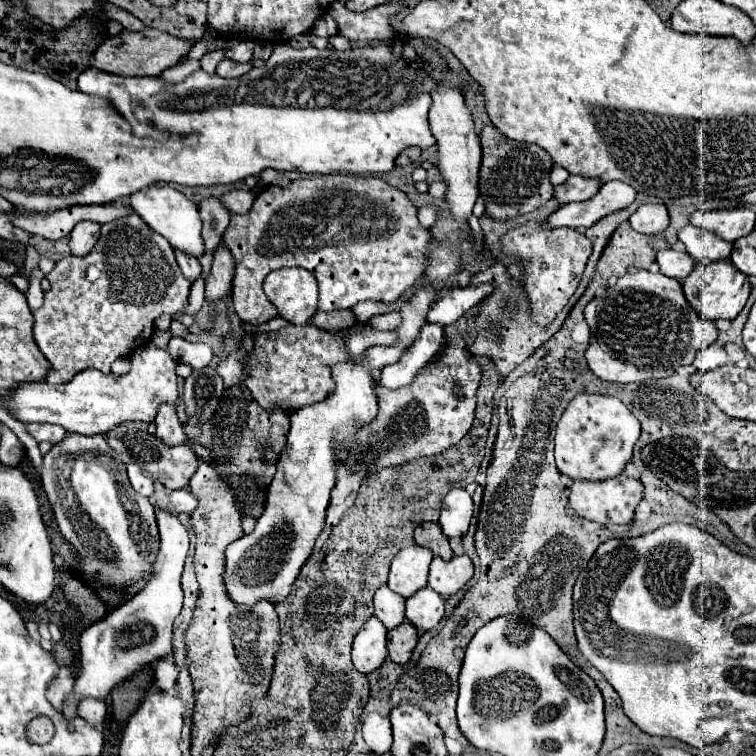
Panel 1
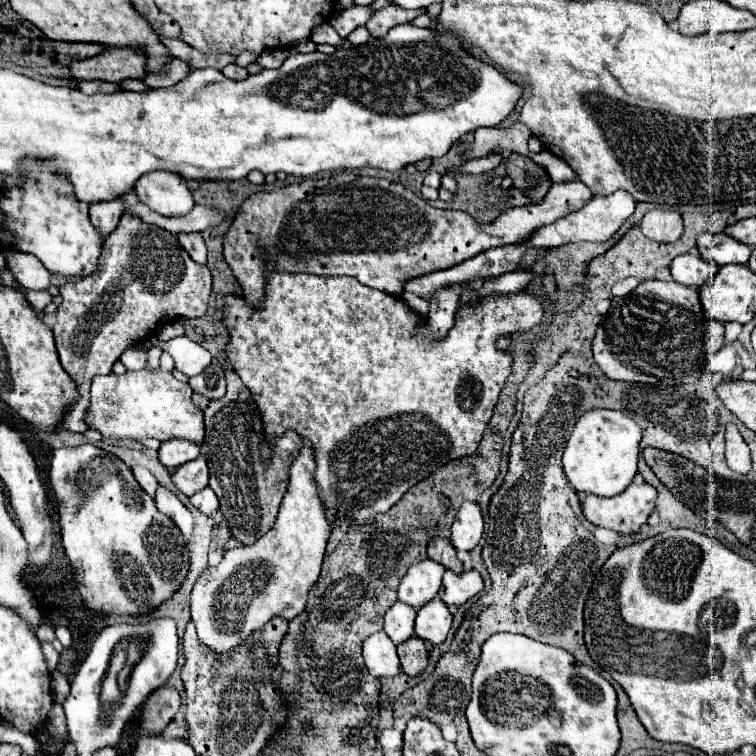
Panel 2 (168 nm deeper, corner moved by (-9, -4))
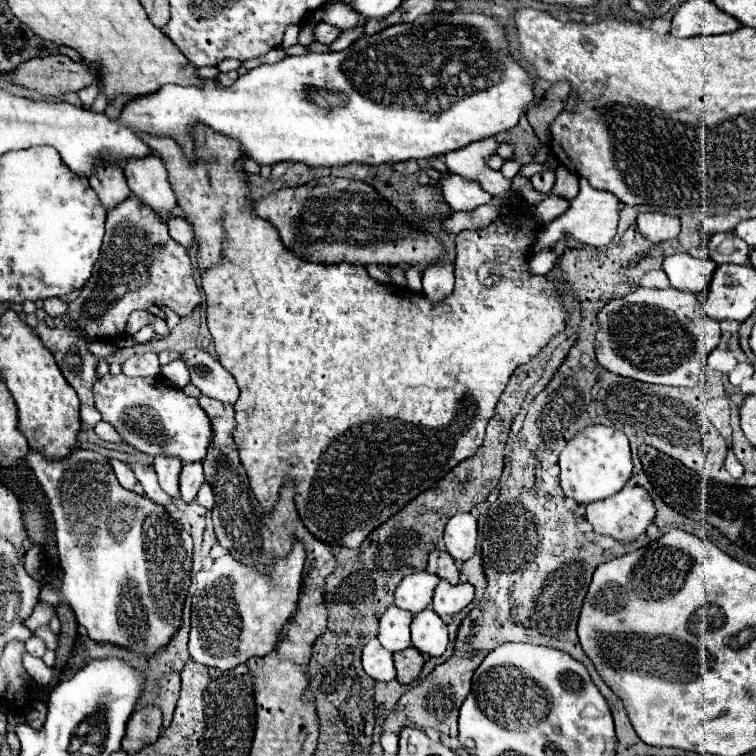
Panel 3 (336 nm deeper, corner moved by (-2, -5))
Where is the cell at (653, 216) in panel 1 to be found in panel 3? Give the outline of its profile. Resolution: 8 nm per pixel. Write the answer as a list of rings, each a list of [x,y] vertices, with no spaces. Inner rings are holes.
[[[641,213],[637,217],[639,231],[645,239],[651,243],[661,243],[667,239],[673,239],[681,231],[681,223],[677,217],[665,215],[665,213]]]

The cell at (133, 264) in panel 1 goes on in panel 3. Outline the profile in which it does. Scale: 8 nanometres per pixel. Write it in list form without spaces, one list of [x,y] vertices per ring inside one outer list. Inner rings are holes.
[[[137,197],[125,199],[117,207],[109,209],[103,249],[93,267],[93,275],[81,289],[79,297],[69,303],[71,327],[63,319],[55,319],[53,329],[45,323],[37,325],[39,339],[57,359],[57,365],[67,383],[79,393],[81,423],[85,427],[93,427],[101,421],[101,413],[95,409],[93,401],[97,359],[89,353],[87,345],[95,339],[113,339],[117,335],[125,335],[127,317],[135,309],[147,311],[153,305],[169,307],[177,315],[185,317],[199,305],[199,301],[201,295],[193,279],[187,249],[169,237],[161,215],[149,209],[143,201],[137,201]]]

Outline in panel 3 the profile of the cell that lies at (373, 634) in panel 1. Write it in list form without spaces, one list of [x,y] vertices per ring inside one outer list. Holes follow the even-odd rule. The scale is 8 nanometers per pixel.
[[[371,639],[363,649],[363,669],[365,673],[375,681],[393,681],[395,679],[395,667],[393,667],[393,655],[381,647],[379,639]]]

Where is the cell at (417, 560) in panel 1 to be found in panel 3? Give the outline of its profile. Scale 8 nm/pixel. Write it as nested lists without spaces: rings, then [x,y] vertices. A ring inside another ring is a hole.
[[[427,571],[407,575],[405,581],[401,581],[395,591],[395,605],[411,613],[419,613],[427,609],[437,583],[439,583],[439,577]]]

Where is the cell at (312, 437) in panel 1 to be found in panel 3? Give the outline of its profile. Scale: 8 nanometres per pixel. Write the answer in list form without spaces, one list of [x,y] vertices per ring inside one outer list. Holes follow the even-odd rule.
[[[295,541],[293,551],[285,559],[267,567],[265,573],[241,565],[229,553],[217,559],[211,571],[199,571],[197,591],[191,599],[191,659],[207,667],[229,671],[251,657],[265,657],[273,649],[281,627],[297,609],[303,563],[305,549]]]

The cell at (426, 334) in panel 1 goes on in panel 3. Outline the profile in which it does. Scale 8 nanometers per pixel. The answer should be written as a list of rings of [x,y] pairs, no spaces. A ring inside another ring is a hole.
[[[447,261],[429,265],[423,271],[423,293],[433,301],[447,297],[453,291],[453,281],[455,281],[453,271],[455,271],[453,263],[447,263]]]

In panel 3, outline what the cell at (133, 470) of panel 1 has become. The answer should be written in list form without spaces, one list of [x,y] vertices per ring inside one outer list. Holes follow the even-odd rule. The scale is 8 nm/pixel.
[[[109,459],[109,463],[111,463],[111,467],[113,467],[115,475],[117,475],[117,481],[119,481],[125,489],[129,489],[129,491],[133,491],[133,493],[137,493],[137,495],[143,495],[141,483],[135,479],[133,471],[131,471],[125,463],[121,463],[119,459]]]

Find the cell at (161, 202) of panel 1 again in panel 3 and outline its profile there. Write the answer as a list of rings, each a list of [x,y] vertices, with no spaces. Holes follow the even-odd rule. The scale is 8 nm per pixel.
[[[157,155],[141,157],[125,163],[125,177],[129,189],[157,213],[169,213],[177,207],[173,189],[167,179],[167,169]]]

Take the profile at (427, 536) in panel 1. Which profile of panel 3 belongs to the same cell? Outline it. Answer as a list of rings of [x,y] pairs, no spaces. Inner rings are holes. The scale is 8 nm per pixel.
[[[433,551],[429,555],[429,565],[427,565],[427,571],[441,577],[441,579],[447,579],[449,583],[457,585],[459,583],[459,571],[455,567],[455,561],[449,553],[445,551]]]

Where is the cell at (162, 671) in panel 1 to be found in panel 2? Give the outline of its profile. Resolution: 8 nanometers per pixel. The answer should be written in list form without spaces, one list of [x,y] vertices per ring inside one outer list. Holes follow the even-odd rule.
[[[172,686],[154,690],[142,708],[142,732],[158,734],[174,718],[180,708],[180,694]]]

